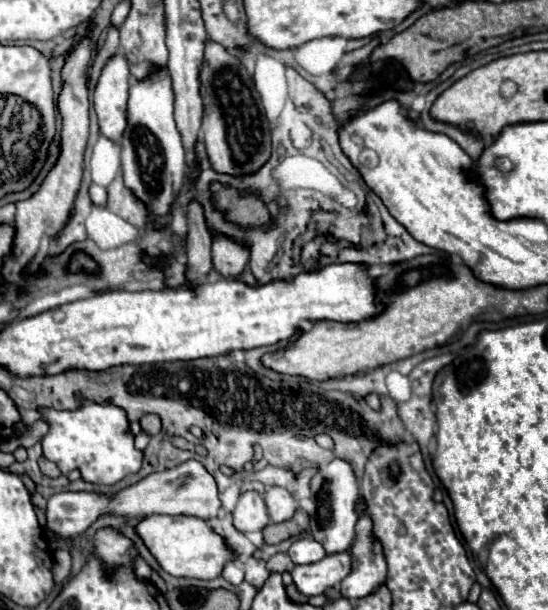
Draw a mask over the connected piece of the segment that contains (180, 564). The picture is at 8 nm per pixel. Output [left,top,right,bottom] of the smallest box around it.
[137,516,235,580]

